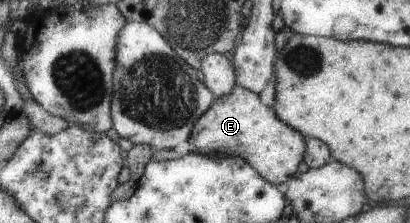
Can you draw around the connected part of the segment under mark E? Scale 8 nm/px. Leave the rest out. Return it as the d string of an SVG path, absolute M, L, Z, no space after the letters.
M235 84L229 94L213 100L192 126L183 152L241 157L257 175L280 188L297 170L305 150L305 138L290 126L283 124L271 107L263 105L254 93Z

